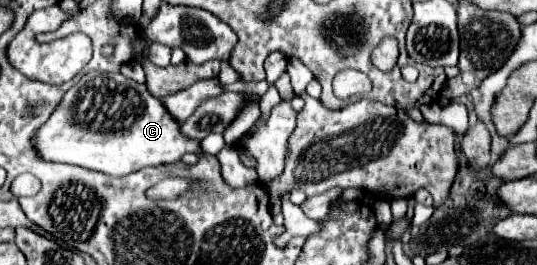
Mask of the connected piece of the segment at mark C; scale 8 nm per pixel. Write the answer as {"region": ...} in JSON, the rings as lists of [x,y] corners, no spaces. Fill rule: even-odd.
{"region":[[[102,71],[86,73],[68,89],[60,107],[38,129],[36,147],[46,161],[80,165],[114,177],[124,177],[150,165],[176,163],[184,153],[202,153],[200,141],[182,133],[180,123],[144,83]]]}

